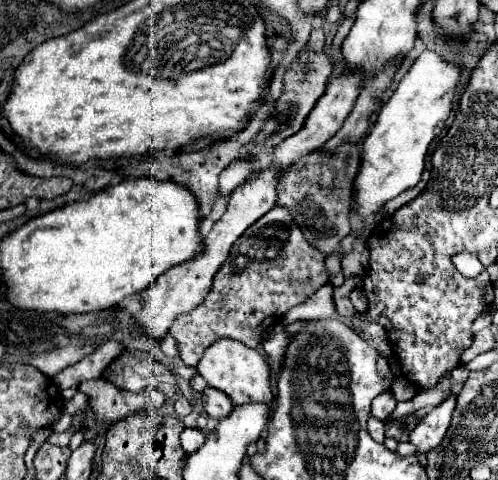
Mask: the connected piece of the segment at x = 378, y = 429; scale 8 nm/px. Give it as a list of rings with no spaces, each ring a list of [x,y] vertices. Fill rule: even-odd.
[[[370,417],[368,419],[368,431],[370,431],[370,435],[372,435],[374,441],[378,441],[378,443],[384,441],[384,423],[380,423],[374,417]]]

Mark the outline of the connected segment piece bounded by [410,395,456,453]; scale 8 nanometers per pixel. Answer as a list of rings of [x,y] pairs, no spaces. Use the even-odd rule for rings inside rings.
[[[450,395],[418,421],[418,425],[410,433],[410,441],[418,447],[418,453],[428,453],[444,439],[444,433],[450,427],[454,407],[456,407],[456,395]]]

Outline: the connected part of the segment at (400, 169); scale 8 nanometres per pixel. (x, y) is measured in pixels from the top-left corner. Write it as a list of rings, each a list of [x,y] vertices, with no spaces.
[[[426,49],[402,77],[394,95],[382,105],[372,131],[364,139],[362,167],[354,183],[358,213],[364,217],[364,225],[372,225],[374,213],[386,201],[420,181],[428,147],[446,129],[460,77],[462,53],[456,53],[456,59],[448,61],[442,55]]]

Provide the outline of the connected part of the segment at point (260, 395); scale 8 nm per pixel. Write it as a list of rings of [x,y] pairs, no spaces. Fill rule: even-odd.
[[[218,339],[216,343],[212,343],[204,357],[200,359],[200,363],[196,365],[198,373],[206,379],[206,383],[214,389],[224,391],[234,405],[244,405],[244,403],[272,403],[272,391],[270,391],[270,367],[264,361],[264,357],[256,351],[246,347],[244,343],[236,341],[236,339]]]

